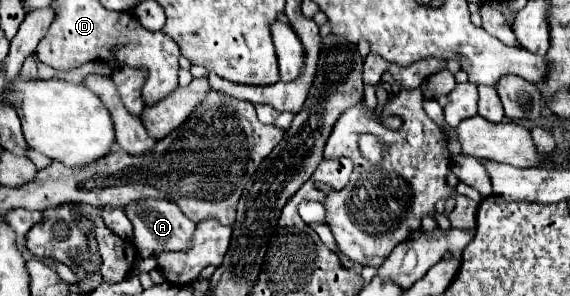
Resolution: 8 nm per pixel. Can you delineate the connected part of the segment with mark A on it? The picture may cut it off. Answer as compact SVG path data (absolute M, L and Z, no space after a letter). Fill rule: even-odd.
M165 198L139 200L139 202L129 204L125 208L125 214L127 214L127 218L131 220L131 224L135 228L133 242L135 242L137 250L143 258L159 254L159 252L175 252L175 250L191 248L195 222L191 222L187 216L183 216L183 212L179 210L179 206L175 206L175 202L165 200Z

